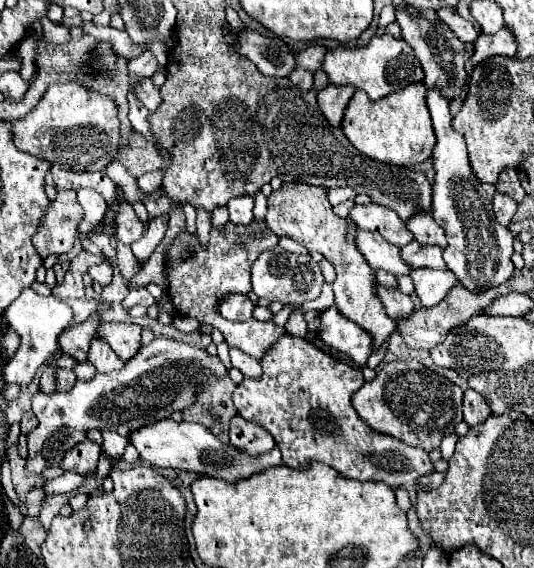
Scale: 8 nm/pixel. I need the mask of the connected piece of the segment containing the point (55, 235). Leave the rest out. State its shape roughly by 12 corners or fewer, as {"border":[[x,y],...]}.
{"border":[[57,188],[33,236],[39,256],[75,246],[83,208]]}

